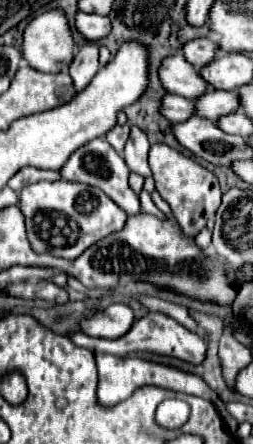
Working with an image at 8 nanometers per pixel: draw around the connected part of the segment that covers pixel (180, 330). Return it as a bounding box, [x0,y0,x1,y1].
[69,313,207,363]

